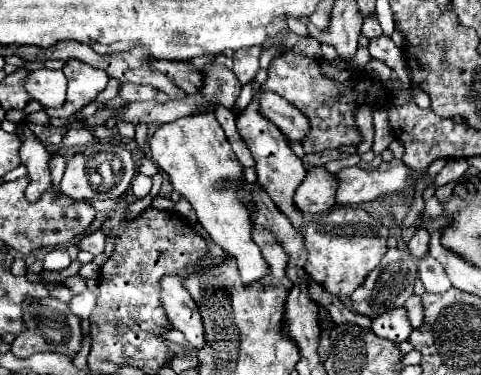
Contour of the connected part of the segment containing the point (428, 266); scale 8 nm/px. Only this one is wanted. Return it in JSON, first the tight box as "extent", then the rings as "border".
{"extent":[417,253,451,293],"border":[[[429,253],[417,261],[417,269],[419,269],[419,277],[421,277],[427,293],[443,293],[451,287],[451,281],[449,281],[445,269]]]}

